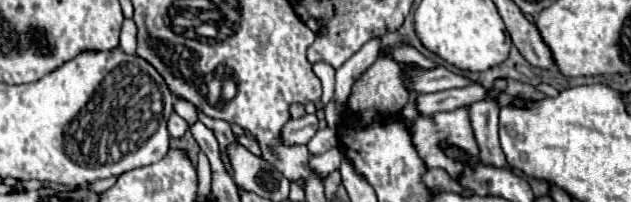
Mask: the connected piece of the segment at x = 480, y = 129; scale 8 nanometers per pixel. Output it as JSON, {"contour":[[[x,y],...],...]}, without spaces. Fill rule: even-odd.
{"contour":[[[496,79],[486,99],[470,105],[470,123],[480,157],[486,165],[494,167],[506,167],[506,159],[498,143],[498,97],[506,91],[506,83],[506,79]]]}

